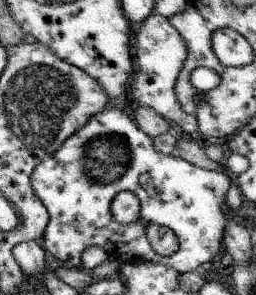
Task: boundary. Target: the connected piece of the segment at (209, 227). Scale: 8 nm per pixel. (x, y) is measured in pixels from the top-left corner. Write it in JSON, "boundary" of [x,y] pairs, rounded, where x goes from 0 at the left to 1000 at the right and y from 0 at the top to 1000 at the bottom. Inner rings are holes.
{"boundary":[[[414,356],[395,380],[355,393],[316,434],[301,434],[223,502],[207,522],[176,529],[113,590],[113,624],[129,658],[168,692],[188,753],[168,800],[168,847],[199,861],[270,908],[320,908],[316,854],[348,834],[387,834],[426,868],[473,875],[484,895],[555,888],[664,888],[691,922],[801,915],[813,888],[840,868],[867,831],[867,793],[887,766],[898,715],[879,688],[879,658],[902,631],[902,603],[859,580],[809,580],[723,549],[688,525],[645,529],[598,502],[594,471],[566,461],[512,414],[473,366]],[[469,651],[512,651],[539,678],[543,746],[512,759],[465,759],[430,725],[434,678]],[[578,756],[641,766],[676,783],[699,841],[664,881],[605,861],[566,800],[566,763]]]}

